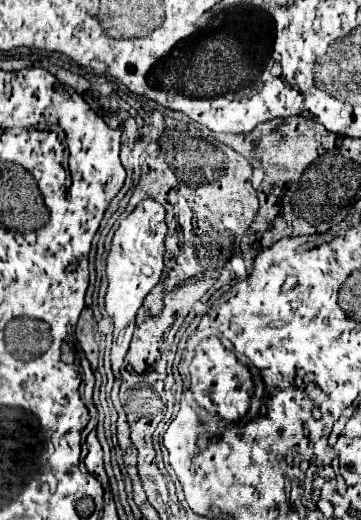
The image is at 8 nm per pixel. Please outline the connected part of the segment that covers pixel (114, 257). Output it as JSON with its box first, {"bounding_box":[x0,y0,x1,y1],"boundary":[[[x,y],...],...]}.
{"bounding_box":[106,199,168,447],"boundary":[[[144,199],[142,203],[136,205],[136,209],[120,221],[118,231],[114,233],[108,261],[106,261],[106,277],[108,277],[108,293],[106,293],[106,311],[114,321],[114,343],[112,343],[112,371],[116,375],[114,389],[111,390],[110,397],[116,411],[118,411],[118,443],[120,447],[130,447],[130,429],[126,423],[126,415],[122,411],[122,405],[118,401],[118,389],[120,389],[120,367],[124,361],[124,355],[128,353],[128,345],[132,339],[134,331],[134,319],[138,309],[142,307],[144,297],[152,291],[152,287],[160,281],[162,277],[162,259],[164,259],[164,237],[168,233],[166,227],[166,211],[164,207],[154,201],[154,199]]]}

